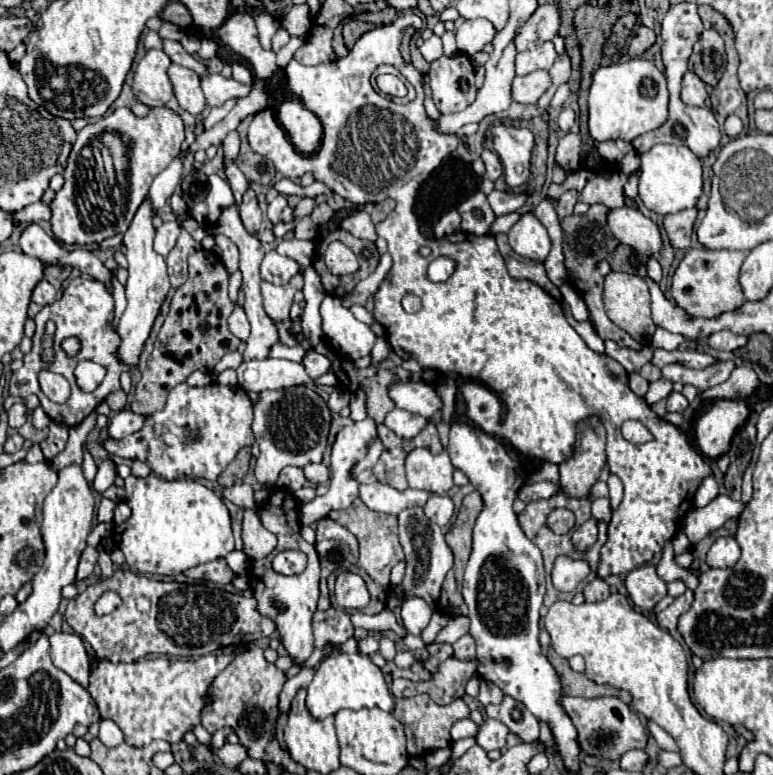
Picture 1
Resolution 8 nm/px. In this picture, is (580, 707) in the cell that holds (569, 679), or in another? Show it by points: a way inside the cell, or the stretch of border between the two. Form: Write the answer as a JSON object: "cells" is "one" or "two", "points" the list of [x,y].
{"cells":"two","points":[[564,695],[567,695],[568,697],[583,697],[588,699],[605,696],[619,697],[623,702],[626,702],[628,705],[630,705]]}

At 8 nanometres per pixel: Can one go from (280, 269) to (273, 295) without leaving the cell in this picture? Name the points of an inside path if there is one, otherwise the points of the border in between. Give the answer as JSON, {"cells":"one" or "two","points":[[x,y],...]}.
{"cells":"two","points":[[262,280],[267,280],[267,282],[271,282],[271,284],[281,285],[289,282],[289,280],[291,280],[293,276],[302,273]]}

